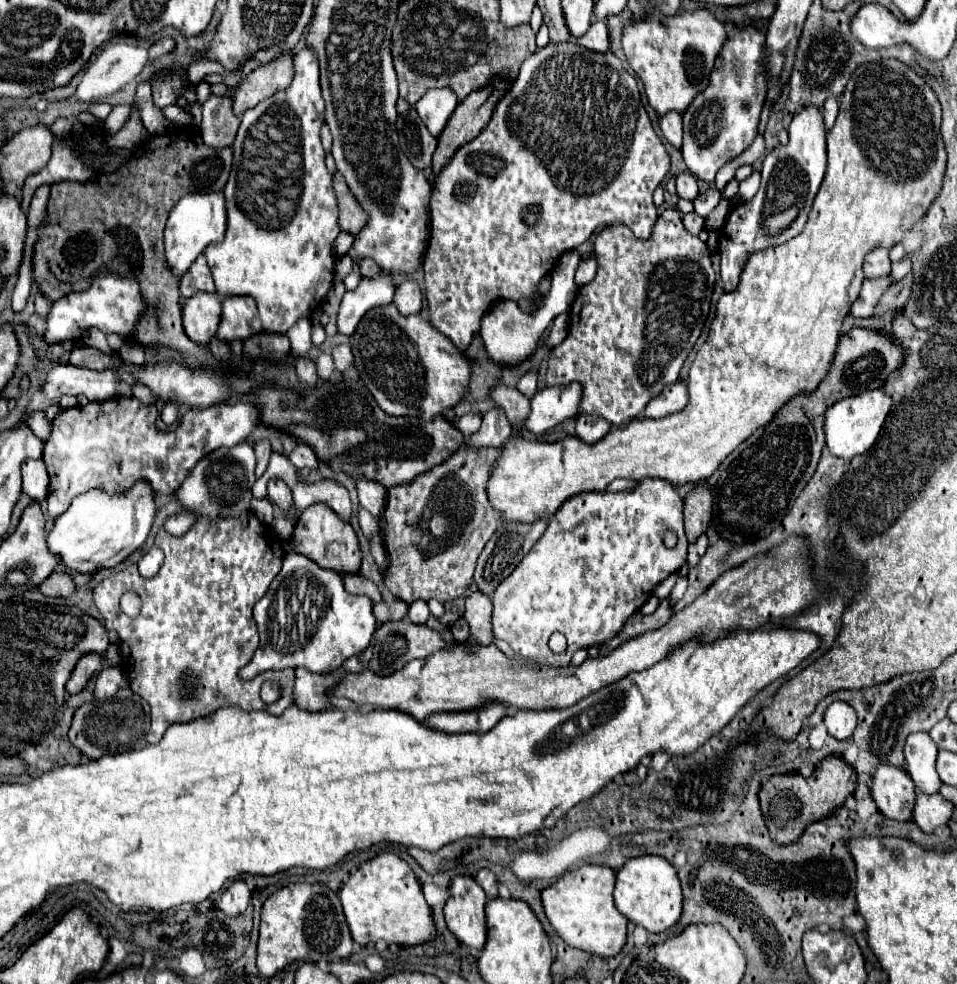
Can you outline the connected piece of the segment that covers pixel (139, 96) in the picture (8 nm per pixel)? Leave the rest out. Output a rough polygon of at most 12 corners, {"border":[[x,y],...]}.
{"border":[[150,84],[136,90],[136,106],[152,135],[164,134],[164,116]]}

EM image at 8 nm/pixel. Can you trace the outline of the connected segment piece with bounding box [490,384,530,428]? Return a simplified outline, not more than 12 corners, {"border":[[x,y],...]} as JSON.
{"border":[[498,384],[490,392],[514,428],[528,418],[530,398]]}

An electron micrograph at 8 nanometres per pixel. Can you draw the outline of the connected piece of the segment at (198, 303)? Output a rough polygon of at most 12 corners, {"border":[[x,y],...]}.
{"border":[[196,292],[182,306],[190,340],[206,344],[222,316],[218,294]]}

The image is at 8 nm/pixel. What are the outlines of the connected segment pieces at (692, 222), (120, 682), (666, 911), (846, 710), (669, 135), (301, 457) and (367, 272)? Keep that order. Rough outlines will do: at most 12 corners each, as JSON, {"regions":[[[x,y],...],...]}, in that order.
{"regions":[[[696,212],[684,214],[684,226],[690,234],[704,228],[706,218]],[[104,668],[98,674],[94,696],[108,700],[130,686],[126,672]],[[662,856],[626,860],[614,902],[648,932],[682,912],[674,866]],[[834,702],[824,724],[836,740],[848,740],[858,726],[850,704]],[[668,112],[660,118],[664,138],[682,146],[682,116]],[[300,442],[290,462],[300,468],[318,470],[316,452]],[[372,258],[360,260],[360,274],[372,278],[380,272]]]}

